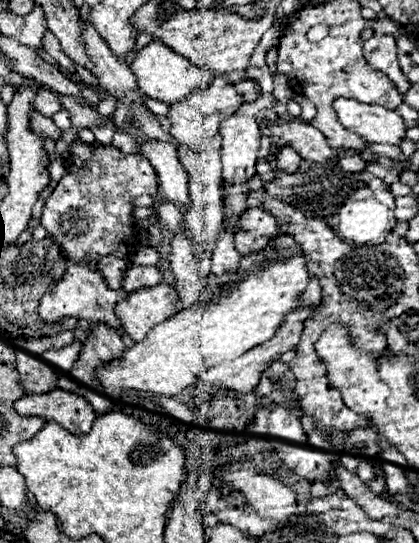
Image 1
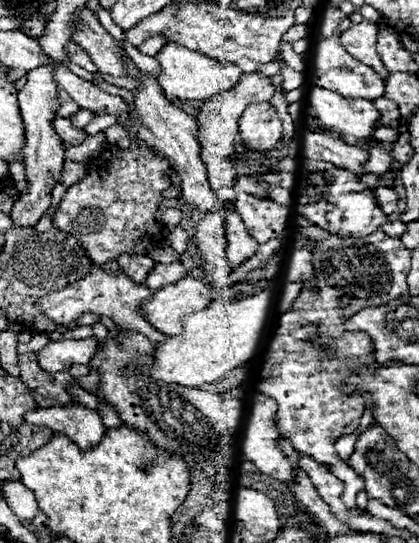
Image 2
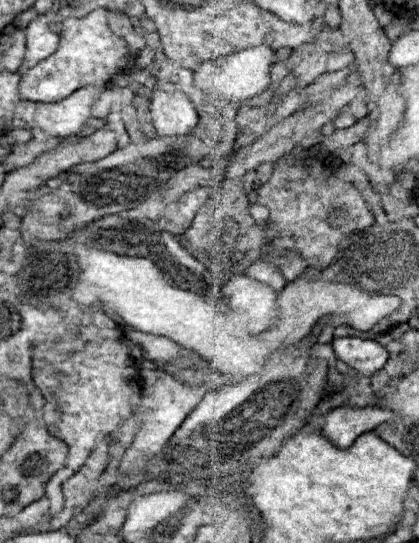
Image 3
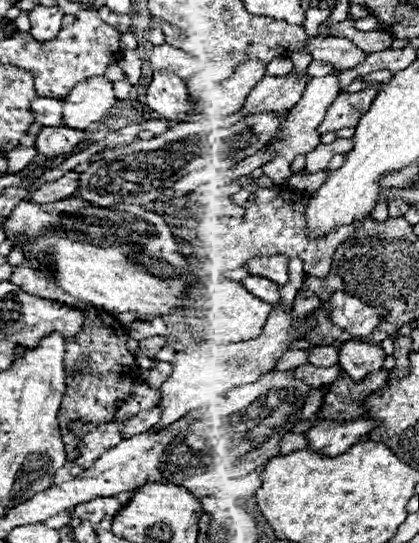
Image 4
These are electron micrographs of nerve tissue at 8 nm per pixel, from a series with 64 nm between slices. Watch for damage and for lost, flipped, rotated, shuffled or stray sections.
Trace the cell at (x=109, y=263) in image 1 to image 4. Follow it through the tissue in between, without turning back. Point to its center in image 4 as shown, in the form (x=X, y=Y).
(x=275, y=268)

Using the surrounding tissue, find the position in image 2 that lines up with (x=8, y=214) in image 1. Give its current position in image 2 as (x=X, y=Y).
(x=20, y=212)

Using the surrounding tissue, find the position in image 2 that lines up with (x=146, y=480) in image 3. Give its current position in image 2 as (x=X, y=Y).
(x=253, y=477)

